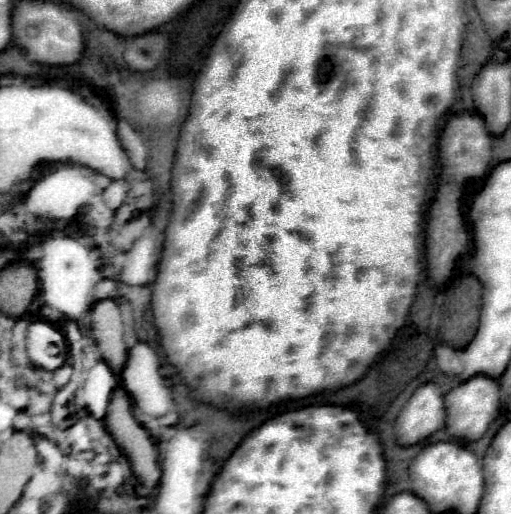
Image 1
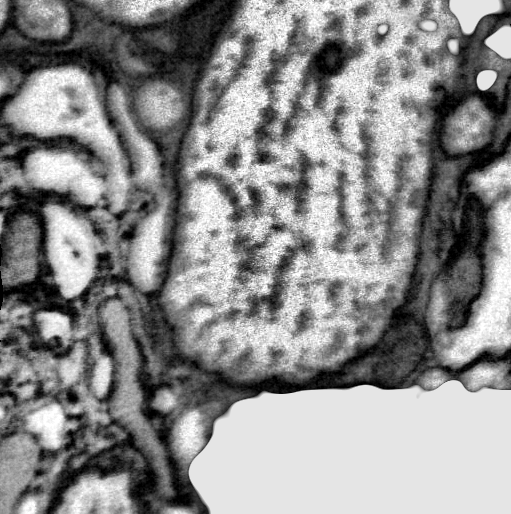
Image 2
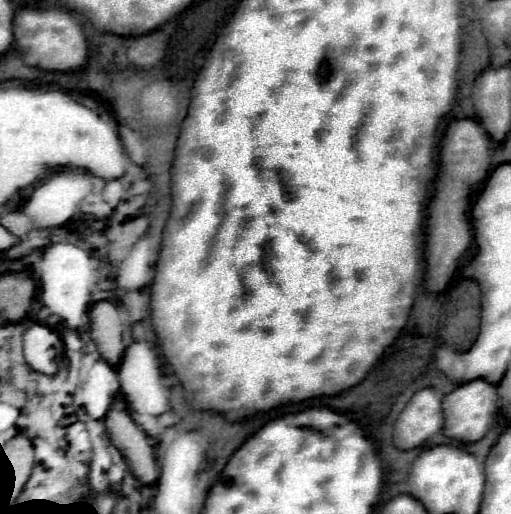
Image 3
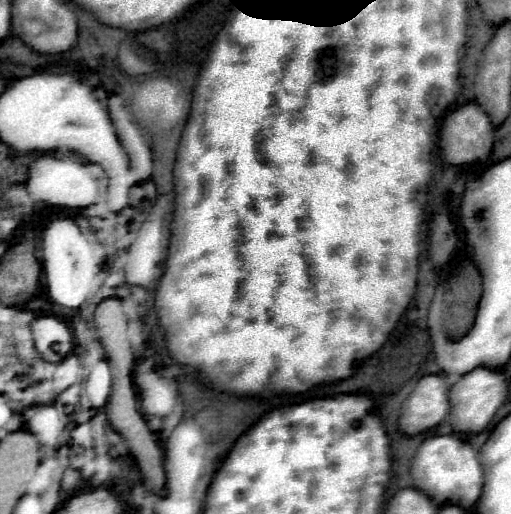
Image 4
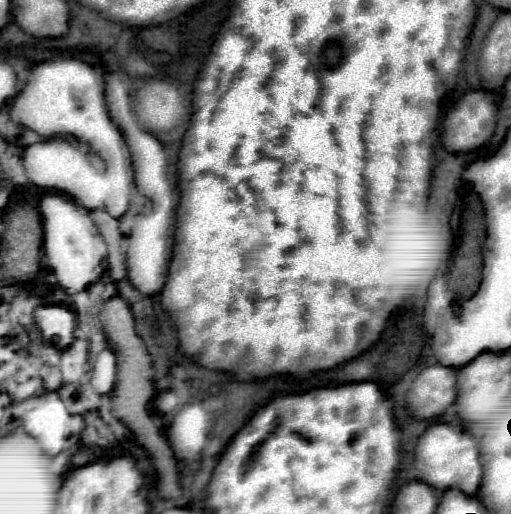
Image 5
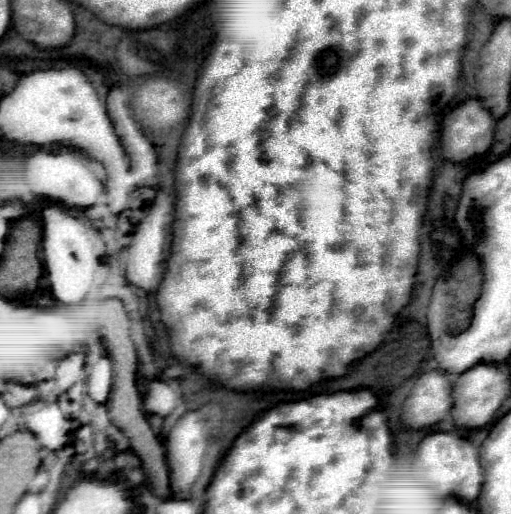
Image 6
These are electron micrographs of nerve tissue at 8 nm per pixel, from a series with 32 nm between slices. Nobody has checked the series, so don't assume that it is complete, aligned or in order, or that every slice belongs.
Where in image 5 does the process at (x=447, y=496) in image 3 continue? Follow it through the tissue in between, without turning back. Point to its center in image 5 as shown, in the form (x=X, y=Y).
(x=447, y=456)

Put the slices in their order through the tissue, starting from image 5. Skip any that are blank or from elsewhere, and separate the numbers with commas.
5, 2, 6, 4, 1, 3

